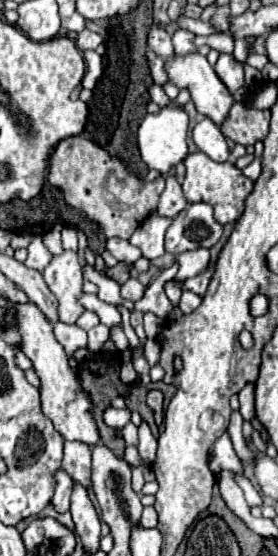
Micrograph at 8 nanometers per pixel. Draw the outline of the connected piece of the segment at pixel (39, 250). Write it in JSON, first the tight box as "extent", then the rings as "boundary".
{"extent":[24,237,52,271],"boundary":[[[32,237],[30,245],[28,245],[28,259],[24,261],[26,267],[36,269],[36,271],[44,271],[46,263],[50,263],[52,255],[48,251],[48,247],[42,243],[42,237]]]}

